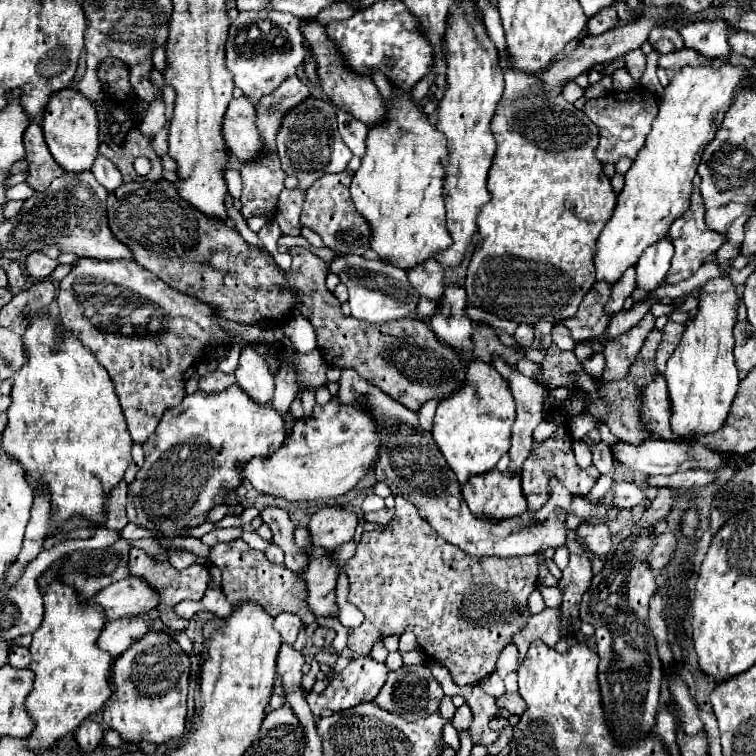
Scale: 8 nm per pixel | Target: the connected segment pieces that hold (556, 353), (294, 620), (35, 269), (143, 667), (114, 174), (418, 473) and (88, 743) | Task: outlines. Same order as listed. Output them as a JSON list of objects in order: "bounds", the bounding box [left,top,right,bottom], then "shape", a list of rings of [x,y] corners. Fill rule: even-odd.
[{"bounds":[534,330,660,444],"shape":[[[652,330],[644,342],[644,346],[640,348],[636,360],[632,362],[630,366],[630,372],[622,378],[622,380],[616,380],[616,382],[606,382],[598,376],[592,376],[588,374],[580,362],[576,360],[574,352],[564,352],[560,350],[556,344],[552,344],[546,354],[544,354],[544,360],[540,362],[540,370],[534,374],[534,382],[542,384],[544,388],[548,390],[554,390],[558,386],[564,386],[568,390],[568,400],[582,400],[586,402],[586,412],[594,418],[600,418],[608,428],[610,432],[624,440],[624,442],[630,442],[630,444],[636,444],[640,440],[646,440],[650,438],[644,428],[642,428],[642,422],[638,418],[638,402],[636,402],[636,394],[640,392],[640,386],[648,384],[652,380],[654,374],[658,374],[656,366],[654,366],[654,354],[656,354],[656,346],[660,344],[660,332],[658,330]]]},{"bounds":[274,612,302,644],"shape":[[[290,612],[278,614],[278,616],[274,618],[274,626],[276,626],[276,630],[280,632],[282,642],[286,642],[286,644],[294,644],[296,634],[298,634],[298,630],[300,630],[300,624],[302,624],[302,622],[300,622],[300,616],[290,614]]]},{"bounds":[24,252,58,280],"shape":[[[42,252],[28,254],[24,260],[24,270],[26,270],[28,278],[32,278],[32,280],[44,280],[46,276],[50,276],[54,272],[56,266],[58,266],[58,260],[52,260],[52,258],[44,256]]]},{"bounds":[104,632,190,744],"shape":[[[148,632],[134,642],[112,668],[112,696],[104,704],[104,722],[110,730],[116,730],[128,744],[164,744],[172,738],[180,738],[186,728],[186,694],[190,678],[190,656],[180,646],[168,646],[172,640],[166,632]]]},{"bounds":[92,154,122,192],"shape":[[[102,154],[96,156],[96,160],[94,160],[94,164],[92,164],[92,174],[94,174],[96,180],[98,180],[104,188],[108,188],[110,192],[116,190],[116,188],[122,184],[122,174],[120,174],[120,170],[118,170],[106,156],[102,156]]]},{"bounds":[340,370,566,558],"shape":[[[342,370],[340,378],[340,400],[346,404],[360,402],[362,398],[368,400],[368,406],[372,408],[384,408],[384,412],[374,412],[376,424],[380,426],[380,458],[376,460],[374,472],[376,480],[388,484],[394,496],[410,498],[410,502],[416,506],[420,516],[450,544],[458,546],[466,554],[472,556],[498,556],[498,558],[512,558],[512,556],[526,556],[526,554],[540,554],[546,548],[560,548],[566,542],[566,512],[562,508],[556,508],[550,512],[546,522],[536,522],[532,514],[524,512],[514,518],[494,520],[476,516],[468,510],[462,488],[452,472],[452,468],[446,464],[444,456],[440,454],[434,438],[430,432],[422,430],[418,424],[418,414],[402,406],[400,402],[392,400],[388,394],[384,394],[380,388],[372,386],[370,382],[364,382],[356,374],[356,370]],[[450,500],[458,500],[458,508],[450,506]]]},{"bounds":[74,718,104,752],"shape":[[[86,718],[86,720],[78,726],[78,730],[74,732],[74,736],[78,738],[80,748],[86,750],[86,752],[90,752],[90,750],[96,750],[96,748],[98,748],[98,744],[100,744],[100,740],[102,740],[102,736],[104,736],[104,730],[102,730],[102,726],[100,726],[98,722]]]}]

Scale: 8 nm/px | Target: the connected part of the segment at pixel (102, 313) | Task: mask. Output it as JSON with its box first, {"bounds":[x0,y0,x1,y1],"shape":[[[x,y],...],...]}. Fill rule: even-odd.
{"bounds":[58,258,244,444],"shape":[[[76,258],[76,262],[72,264],[72,272],[58,284],[58,288],[60,322],[64,330],[72,338],[80,340],[82,346],[88,348],[96,356],[100,366],[104,366],[110,374],[130,436],[136,444],[144,444],[148,440],[148,436],[156,430],[164,410],[182,402],[184,372],[194,362],[206,356],[206,346],[210,342],[244,346],[238,338],[232,338],[228,332],[212,322],[212,318],[216,316],[212,306],[178,290],[172,290],[166,282],[156,278],[150,270],[142,268],[134,260]]]}

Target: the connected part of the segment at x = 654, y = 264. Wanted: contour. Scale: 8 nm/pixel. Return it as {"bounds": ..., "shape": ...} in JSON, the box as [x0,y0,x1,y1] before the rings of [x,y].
{"bounds":[636,236,674,290],"shape":[[[664,236],[660,242],[648,246],[636,264],[636,284],[642,290],[654,290],[666,272],[670,270],[670,260],[674,254],[672,240]]]}

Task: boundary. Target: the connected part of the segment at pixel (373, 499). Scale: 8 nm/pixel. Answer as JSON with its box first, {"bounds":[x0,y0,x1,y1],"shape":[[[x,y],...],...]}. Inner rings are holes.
{"bounds":[362,494,384,512],"shape":[[[368,494],[364,504],[362,504],[364,512],[376,512],[376,510],[382,510],[382,508],[384,508],[384,500],[380,496],[376,496],[376,494]]]}

